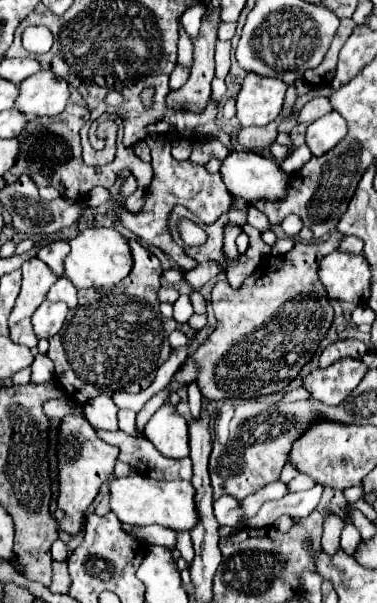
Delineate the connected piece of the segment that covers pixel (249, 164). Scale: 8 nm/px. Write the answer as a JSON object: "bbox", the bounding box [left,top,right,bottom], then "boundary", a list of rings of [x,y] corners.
{"bbox":[221,150,289,202],"boundary":[[[233,150],[223,160],[221,176],[223,176],[223,182],[225,182],[227,190],[231,194],[243,196],[247,202],[253,202],[253,200],[279,200],[279,198],[283,198],[285,192],[287,192],[287,180],[289,180],[289,176],[281,172],[281,168],[279,168],[279,164],[275,160],[263,158],[263,156],[259,156],[255,152],[249,152],[249,150]]]}

